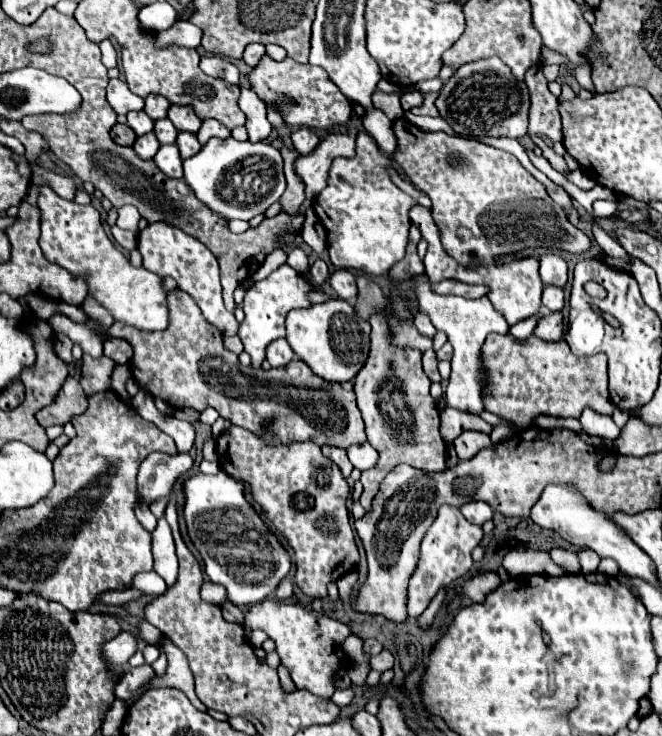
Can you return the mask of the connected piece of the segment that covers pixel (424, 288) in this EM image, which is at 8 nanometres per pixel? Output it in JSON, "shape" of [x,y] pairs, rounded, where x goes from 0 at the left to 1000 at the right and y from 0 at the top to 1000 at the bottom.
{"shape":[[[644,371],[622,374],[619,387],[622,387],[622,401],[628,404],[628,412],[631,412],[631,423],[644,425],[650,431],[653,442],[662,450],[671,450],[677,455],[677,466],[686,471],[683,510],[680,510],[680,518],[674,526],[671,545],[677,548],[677,553],[689,553],[695,558],[707,558],[716,564],[731,561],[734,558],[731,542],[734,542],[734,529],[737,529],[737,507],[731,501],[725,471],[731,469],[731,461],[737,452],[767,452],[764,433],[740,414],[737,404],[701,406],[701,404],[656,398]]]}

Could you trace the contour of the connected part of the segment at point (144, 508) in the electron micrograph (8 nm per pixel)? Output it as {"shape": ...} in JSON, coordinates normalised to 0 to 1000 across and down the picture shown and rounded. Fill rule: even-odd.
{"shape":[[[205,683],[205,692],[202,692],[202,697],[205,697],[205,702],[208,702],[208,708],[224,719],[224,721],[233,721],[233,716],[236,716],[236,702],[227,697],[227,692],[224,692],[224,686],[221,683]]]}

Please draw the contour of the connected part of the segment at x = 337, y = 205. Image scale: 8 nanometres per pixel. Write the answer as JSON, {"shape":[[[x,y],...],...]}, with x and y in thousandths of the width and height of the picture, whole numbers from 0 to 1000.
{"shape":[[[541,181],[535,216],[505,216],[495,254],[471,276],[483,303],[495,314],[492,330],[505,363],[544,365],[562,376],[574,376],[610,349],[619,311],[616,284],[628,273],[592,249],[583,235],[586,224],[592,224],[589,213],[568,200],[556,181]]]}

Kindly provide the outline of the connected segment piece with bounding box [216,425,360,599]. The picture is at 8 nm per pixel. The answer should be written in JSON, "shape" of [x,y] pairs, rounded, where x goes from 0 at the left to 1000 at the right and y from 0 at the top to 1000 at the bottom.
{"shape":[[[353,577],[326,596],[326,615],[335,637],[378,659],[381,678],[435,732],[450,768],[444,789],[459,808],[489,814],[495,808],[492,798],[505,789],[505,776],[511,787],[526,770],[529,776],[541,770],[544,751],[523,692],[529,662],[514,637],[486,618],[477,602],[399,605],[390,591]]]}

